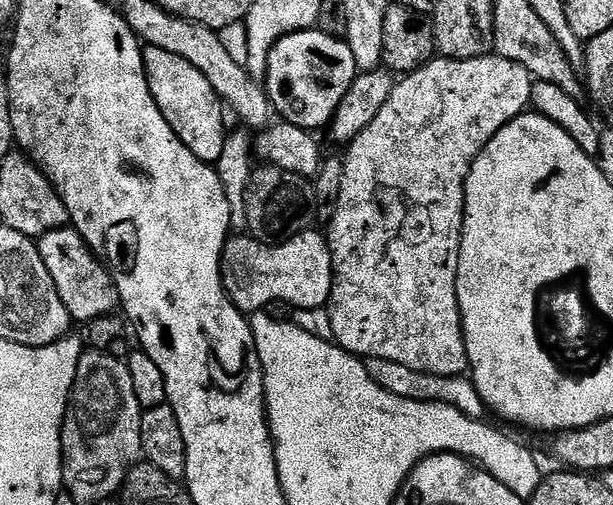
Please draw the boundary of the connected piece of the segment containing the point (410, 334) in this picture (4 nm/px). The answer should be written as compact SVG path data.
M497 52L472 60L438 56L419 70L405 75L395 85L388 100L384 100L384 108L376 112L376 120L372 120L372 124L368 124L368 128L364 128L364 132L360 132L354 141L349 143L347 150L350 151L344 154L343 183L340 184L339 200L335 203L335 215L328 223L328 241L334 265L334 282L330 286L328 303L330 330L334 333L333 341L344 347L349 354L359 355L363 359L396 360L396 364L405 364L407 368L412 368L416 372L424 372L437 378L456 378L467 373L466 345L456 296L458 257L466 215L466 177L470 174L470 165L473 164L474 157L490 143L492 136L496 136L496 132L500 132L500 128L506 126L513 118L527 113L531 105L533 86L530 73L523 66L507 58L501 58Z

